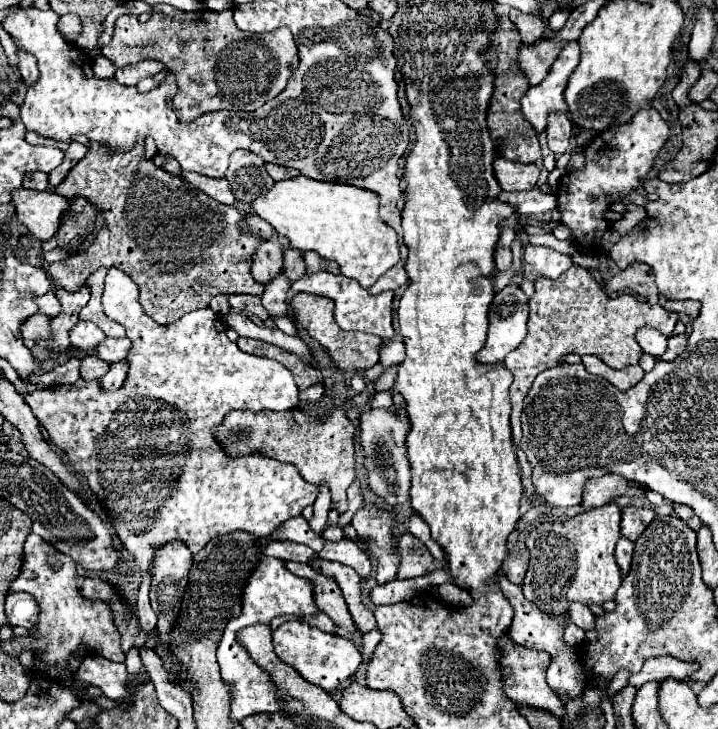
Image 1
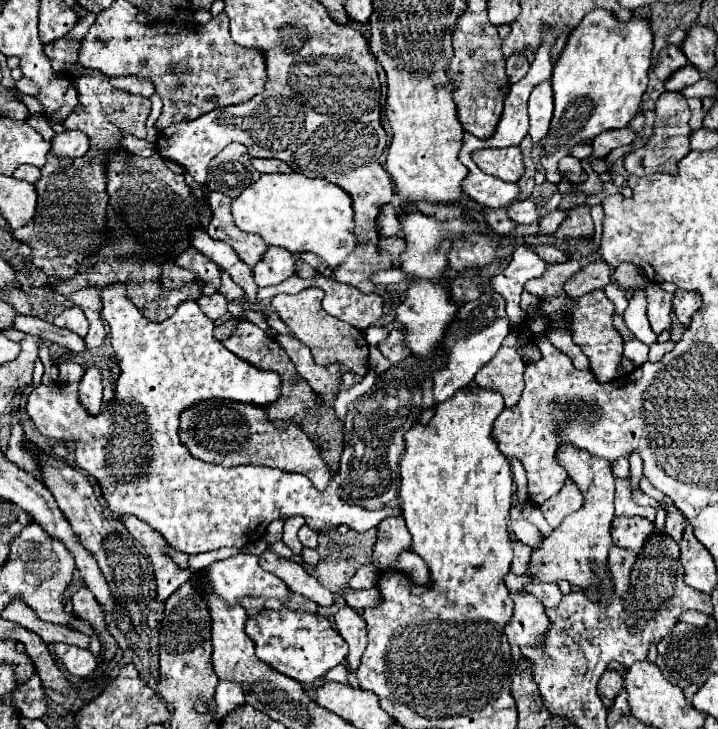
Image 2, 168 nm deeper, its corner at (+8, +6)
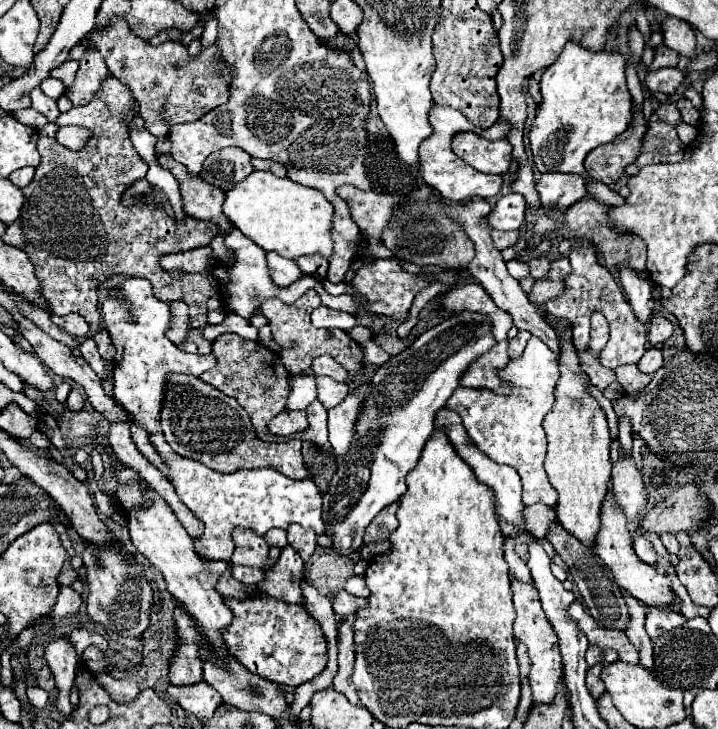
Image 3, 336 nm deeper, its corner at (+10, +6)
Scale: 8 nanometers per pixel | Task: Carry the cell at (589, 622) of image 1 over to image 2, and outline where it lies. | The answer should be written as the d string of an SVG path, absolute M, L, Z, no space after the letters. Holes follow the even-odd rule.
M529 581L525 585L525 589L529 593L533 593L545 607L557 607L561 603L561 591L555 583L537 583L537 581Z

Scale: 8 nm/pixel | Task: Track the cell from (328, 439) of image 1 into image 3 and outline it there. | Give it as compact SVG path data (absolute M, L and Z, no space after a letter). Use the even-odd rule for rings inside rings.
M169 375L165 387L165 403L161 409L161 427L167 443L175 453L201 461L219 473L271 467L289 479L307 479L309 475L307 467L303 465L299 439L275 443L275 451L269 451L271 443L257 439L245 409L233 397L227 397L225 393L193 375Z

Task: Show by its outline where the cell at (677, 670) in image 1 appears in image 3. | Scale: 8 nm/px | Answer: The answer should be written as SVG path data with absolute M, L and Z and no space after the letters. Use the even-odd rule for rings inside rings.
M647 609L645 615L645 629L651 639L657 639L659 635L667 633L669 629L675 629L683 625L687 619L681 613L675 611L659 611L659 609Z

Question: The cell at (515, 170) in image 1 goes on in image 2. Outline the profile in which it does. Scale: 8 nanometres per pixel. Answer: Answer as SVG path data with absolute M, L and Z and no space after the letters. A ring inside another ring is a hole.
M507 147L507 149L483 149L473 155L473 161L477 167L493 177L499 177L501 181L513 181L517 183L521 175L525 173L523 155L519 147Z

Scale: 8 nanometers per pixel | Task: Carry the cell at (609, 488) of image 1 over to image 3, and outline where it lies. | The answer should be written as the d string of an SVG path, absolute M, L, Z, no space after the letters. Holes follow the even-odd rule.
M541 503L523 507L521 515L525 519L525 531L529 535L533 535L535 539L543 539L547 529L549 529L549 523L555 521L555 509L553 507L545 507Z

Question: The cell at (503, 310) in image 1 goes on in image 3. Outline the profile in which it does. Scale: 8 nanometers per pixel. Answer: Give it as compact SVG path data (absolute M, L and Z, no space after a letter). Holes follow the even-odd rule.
M465 311L419 335L413 345L393 355L373 375L373 387L357 421L349 455L339 461L323 499L325 535L333 539L333 549L339 555L353 557L361 549L365 527L373 517L407 491L405 477L417 465L425 441L435 431L435 413L445 407L469 363L495 343L487 319Z

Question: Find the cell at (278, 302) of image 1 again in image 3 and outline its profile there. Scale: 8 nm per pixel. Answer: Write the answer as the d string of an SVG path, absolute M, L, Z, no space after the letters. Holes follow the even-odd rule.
M267 253L267 261L269 261L269 273L271 273L275 285L279 285L279 287L289 287L293 281L301 279L301 275L303 275L295 261L289 261L277 253Z

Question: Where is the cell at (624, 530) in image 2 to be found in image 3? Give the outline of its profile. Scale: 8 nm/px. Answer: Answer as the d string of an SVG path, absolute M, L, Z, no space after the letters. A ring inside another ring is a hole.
M645 537L635 539L635 541L633 541L633 549L635 549L635 553L637 553L637 557L639 557L641 561L645 561L645 563L649 563L649 565L657 563L657 553L655 553L651 541L647 541Z

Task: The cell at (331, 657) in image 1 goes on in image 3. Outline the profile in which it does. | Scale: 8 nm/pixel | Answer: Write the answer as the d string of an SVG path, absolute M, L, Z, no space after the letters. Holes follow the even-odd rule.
M265 593L253 595L253 599L223 597L223 603L233 611L233 623L221 631L227 651L251 673L283 687L297 687L325 669L327 643L321 625L301 605L291 605Z

